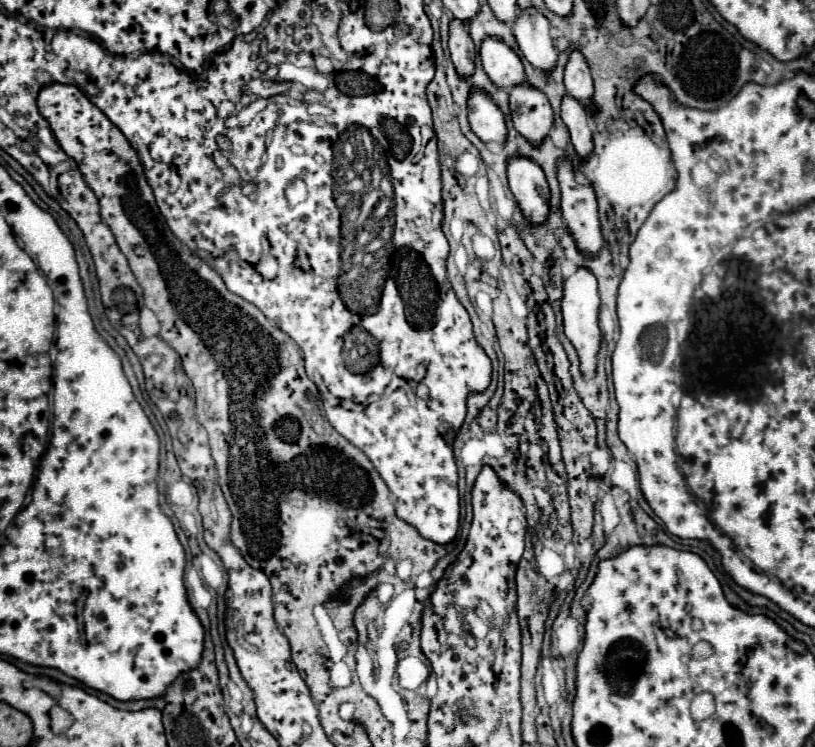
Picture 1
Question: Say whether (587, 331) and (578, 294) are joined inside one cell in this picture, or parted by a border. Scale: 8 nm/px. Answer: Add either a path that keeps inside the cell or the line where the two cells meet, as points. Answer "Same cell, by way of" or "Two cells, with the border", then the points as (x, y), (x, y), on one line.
Same cell, by way of (587, 313)

